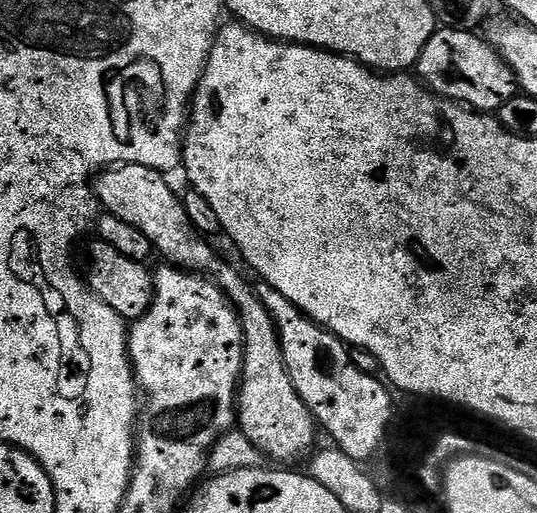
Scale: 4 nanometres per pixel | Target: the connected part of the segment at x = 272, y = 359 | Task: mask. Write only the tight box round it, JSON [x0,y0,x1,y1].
[95,165,318,461]

